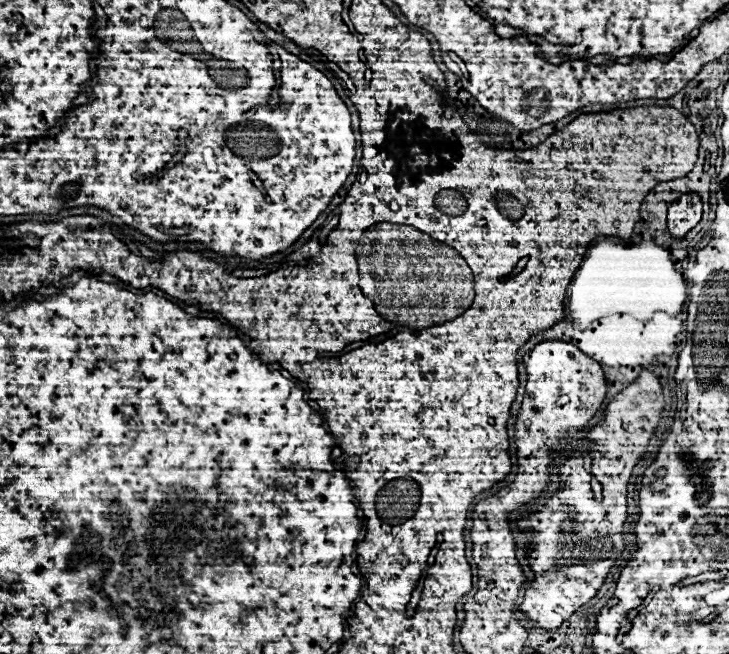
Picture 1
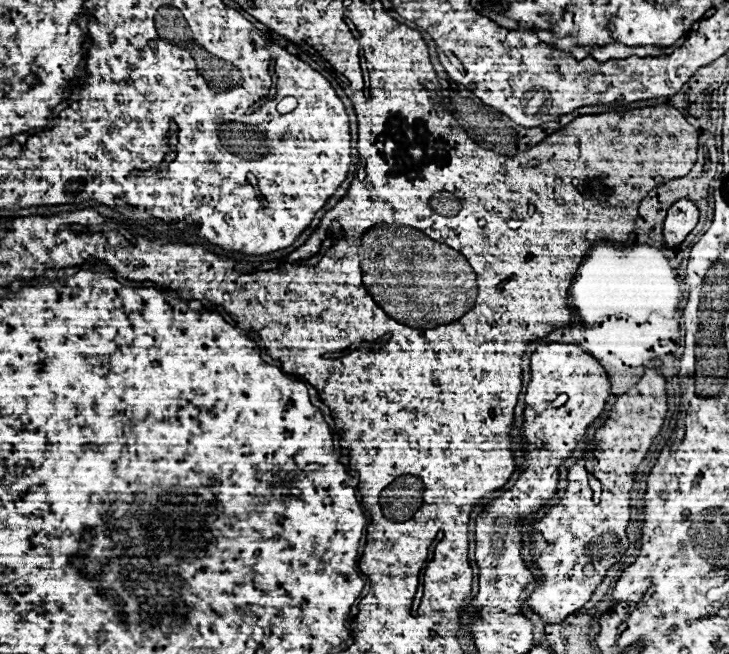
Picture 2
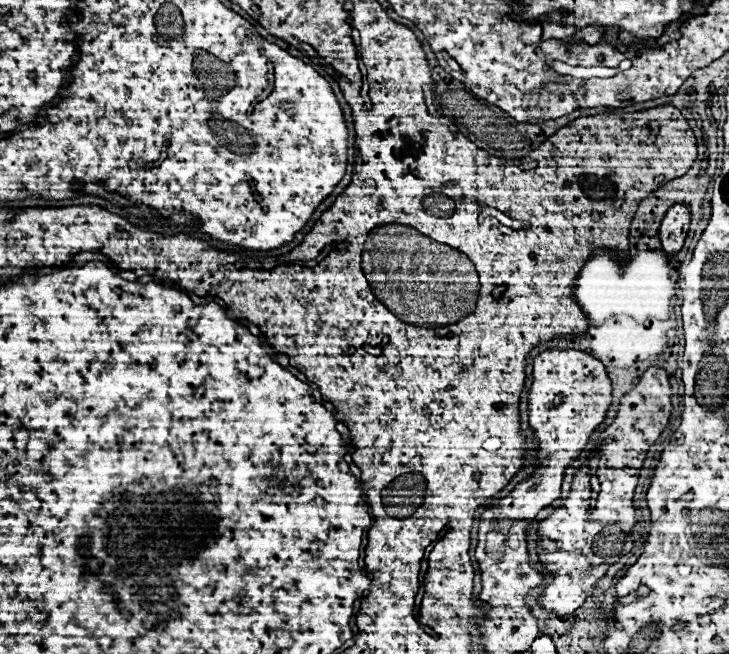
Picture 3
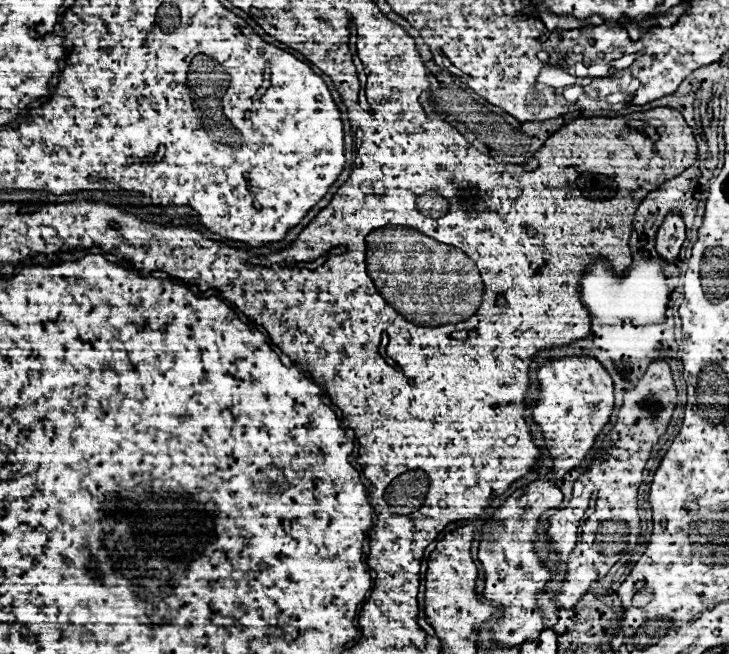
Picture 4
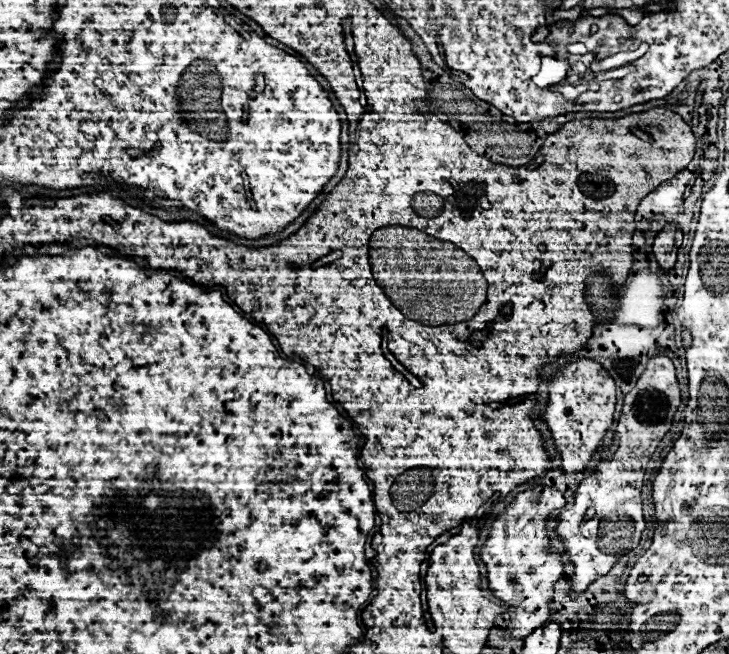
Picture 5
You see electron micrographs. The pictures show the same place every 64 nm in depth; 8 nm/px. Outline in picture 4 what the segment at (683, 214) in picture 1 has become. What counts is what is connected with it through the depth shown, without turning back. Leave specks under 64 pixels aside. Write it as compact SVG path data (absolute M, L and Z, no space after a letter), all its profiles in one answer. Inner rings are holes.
M670 214L656 234L656 252L658 256L672 264L678 258L682 242L686 238L686 226L678 214Z

